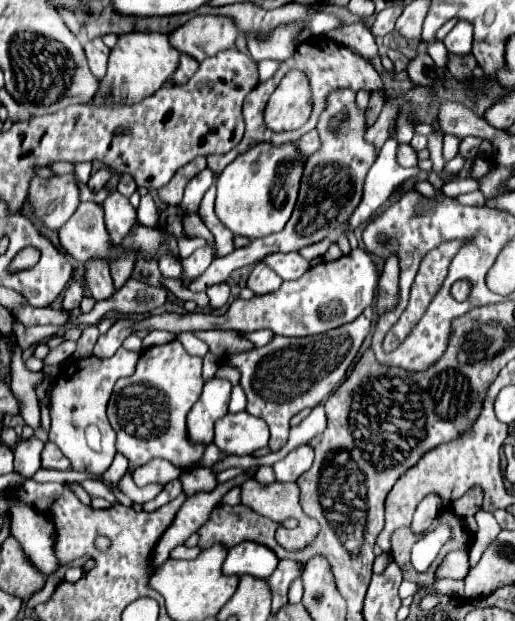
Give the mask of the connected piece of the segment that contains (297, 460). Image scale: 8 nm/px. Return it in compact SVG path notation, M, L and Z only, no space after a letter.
M309 444L293 448L283 460L273 464L277 482L295 482L313 464L313 450Z

